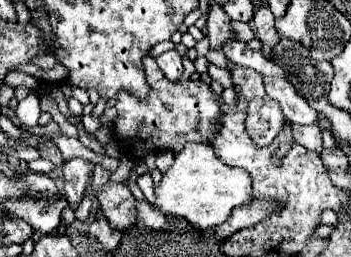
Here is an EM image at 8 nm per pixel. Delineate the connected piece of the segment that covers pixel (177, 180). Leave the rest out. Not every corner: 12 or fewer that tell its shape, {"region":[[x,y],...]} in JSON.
{"region":[[189,142],[151,206],[199,230],[251,200],[251,176]]}

